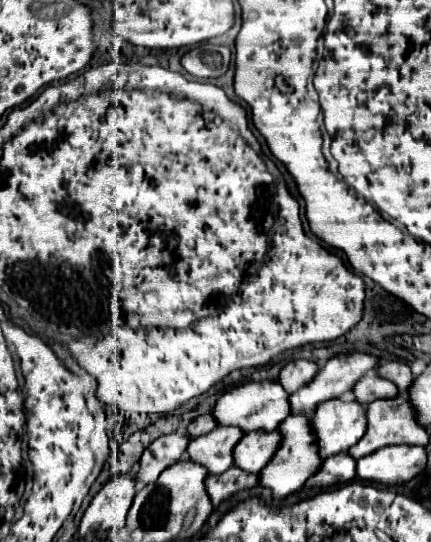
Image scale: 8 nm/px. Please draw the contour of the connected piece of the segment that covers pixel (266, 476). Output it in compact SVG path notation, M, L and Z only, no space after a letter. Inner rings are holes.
M290 415L280 423L278 431L282 435L280 449L276 449L270 463L258 473L258 477L260 477L258 485L264 489L270 489L274 499L282 499L282 497L298 491L306 483L306 479L318 471L318 467L322 463L322 459L318 457L318 451L316 451L316 437L312 433L308 417Z

